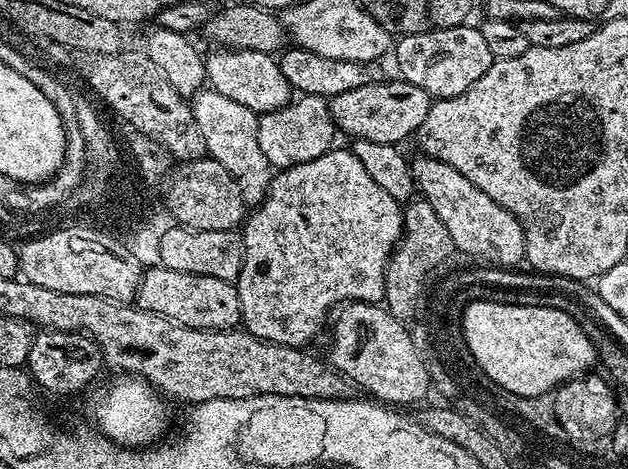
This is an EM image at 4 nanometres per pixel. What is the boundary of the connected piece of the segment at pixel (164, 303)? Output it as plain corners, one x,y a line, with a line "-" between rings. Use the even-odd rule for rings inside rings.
158,263
152,264
143,274
139,284
137,298
138,308
161,315
178,325
193,327
194,329
235,329
241,321
241,299
238,288
225,279
213,279
209,275
189,275
181,271
173,271
169,267

